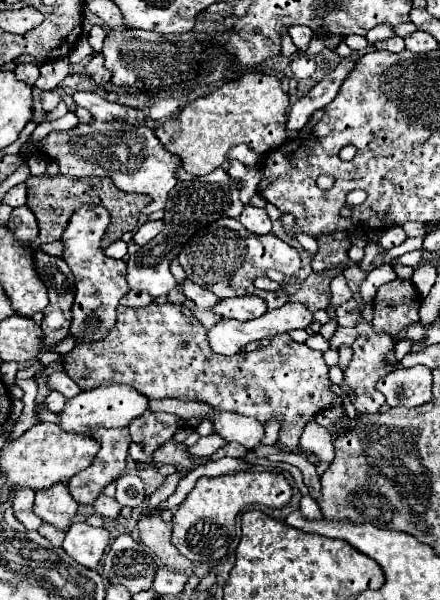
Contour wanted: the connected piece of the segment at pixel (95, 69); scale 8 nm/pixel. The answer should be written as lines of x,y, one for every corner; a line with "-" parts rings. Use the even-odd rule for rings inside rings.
95,54
91,60
89,60
89,64
85,66
85,72
87,72
87,76
93,80
93,84
95,84
95,88
99,88
99,90
105,90
105,84
109,82
109,78
111,78
111,72
103,66
103,56
101,54

